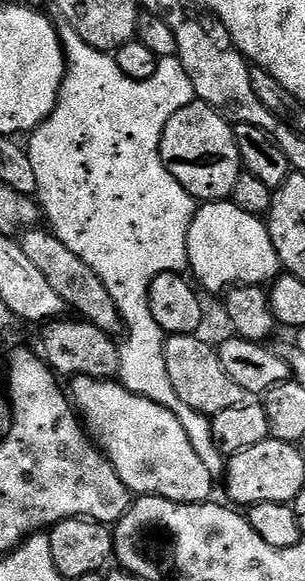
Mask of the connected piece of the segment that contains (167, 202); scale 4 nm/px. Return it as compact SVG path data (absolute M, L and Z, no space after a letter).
M60 20L57 28L59 30L59 42L63 44L63 55L67 58L67 73L63 77L63 86L53 111L36 129L31 130L29 134L31 142L26 142L25 145L29 155L29 163L33 163L33 172L35 172L37 178L37 200L42 216L45 221L48 221L46 224L49 226L50 232L54 233L57 239L61 239L61 243L65 243L65 247L69 247L69 251L73 251L73 255L77 255L77 259L89 263L89 267L93 267L93 271L97 271L101 283L105 283L105 291L109 291L109 295L113 295L113 303L117 307L119 320L125 333L127 329L127 342L122 342L119 345L118 380L129 391L157 403L169 411L173 411L173 415L177 415L177 419L181 419L181 427L185 427L185 431L193 443L193 451L197 451L201 463L205 463L205 468L212 475L222 474L225 469L225 455L217 447L217 443L213 443L211 418L190 409L177 395L177 387L173 387L172 380L169 379L168 368L165 365L165 347L168 334L163 332L161 323L157 323L157 319L153 319L153 311L149 311L149 287L151 281L157 279L157 275L162 273L183 273L188 268L187 240L189 239L189 227L195 218L197 202L194 197L189 195L189 191L185 191L185 187L181 187L181 183L177 183L177 179L173 179L173 175L169 175L169 171L159 154L159 148L161 147L161 135L165 131L165 123L169 123L169 119L173 115L177 115L177 111L181 111L181 107L185 107L191 101L196 100L193 84L190 83L189 75L185 71L183 64L180 63L178 56L160 57L157 71L153 71L151 79L145 79L144 81L129 79L129 75L125 75L125 71L121 71L121 67L117 67L114 56L110 52L89 47L89 43L85 43L85 39L81 39L81 35L77 35L77 31L68 21Z

